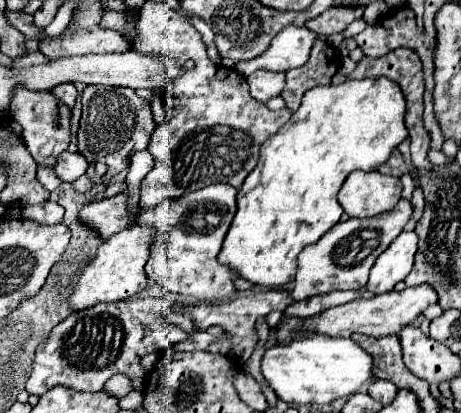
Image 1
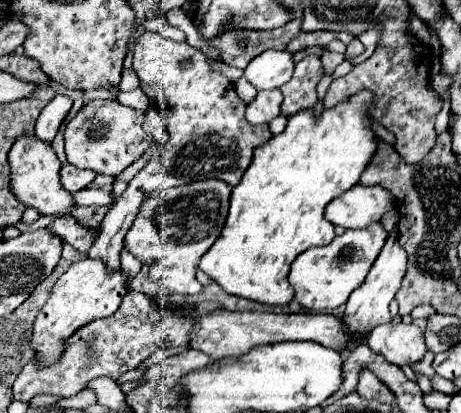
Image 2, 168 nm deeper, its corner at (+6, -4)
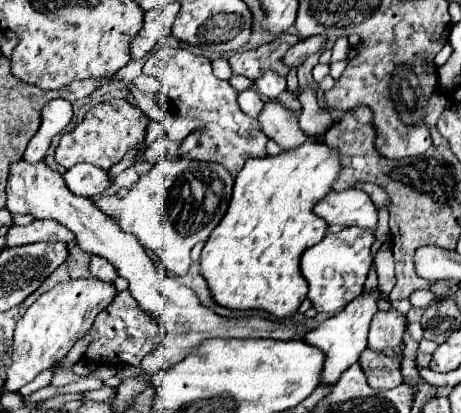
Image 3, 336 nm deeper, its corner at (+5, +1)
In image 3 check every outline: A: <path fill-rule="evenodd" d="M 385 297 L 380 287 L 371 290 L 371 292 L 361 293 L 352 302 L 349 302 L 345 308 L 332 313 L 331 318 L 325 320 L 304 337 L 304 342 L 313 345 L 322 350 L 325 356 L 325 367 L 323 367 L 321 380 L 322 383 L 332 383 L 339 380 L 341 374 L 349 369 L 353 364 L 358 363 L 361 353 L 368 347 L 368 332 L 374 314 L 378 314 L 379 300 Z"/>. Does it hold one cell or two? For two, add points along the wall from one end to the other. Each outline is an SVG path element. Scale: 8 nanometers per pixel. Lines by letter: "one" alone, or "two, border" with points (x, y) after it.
A: one

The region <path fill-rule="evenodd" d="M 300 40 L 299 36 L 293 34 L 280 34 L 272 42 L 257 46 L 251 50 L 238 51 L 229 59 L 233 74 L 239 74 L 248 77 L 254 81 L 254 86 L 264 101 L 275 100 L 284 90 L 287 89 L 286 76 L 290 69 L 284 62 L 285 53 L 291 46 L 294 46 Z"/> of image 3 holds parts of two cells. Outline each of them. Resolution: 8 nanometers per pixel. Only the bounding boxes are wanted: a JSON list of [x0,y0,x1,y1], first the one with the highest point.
[[228,34,300,81],[254,69,287,101]]

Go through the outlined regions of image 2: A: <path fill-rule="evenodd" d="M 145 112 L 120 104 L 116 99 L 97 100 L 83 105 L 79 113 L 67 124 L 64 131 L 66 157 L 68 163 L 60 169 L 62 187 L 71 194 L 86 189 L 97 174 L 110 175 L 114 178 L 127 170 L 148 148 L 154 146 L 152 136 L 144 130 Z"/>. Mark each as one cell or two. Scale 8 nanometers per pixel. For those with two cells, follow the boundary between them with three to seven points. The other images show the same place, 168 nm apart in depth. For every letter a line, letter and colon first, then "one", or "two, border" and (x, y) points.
A: two, border (68, 163), (70, 162), (75, 166), (87, 168), (97, 173)

